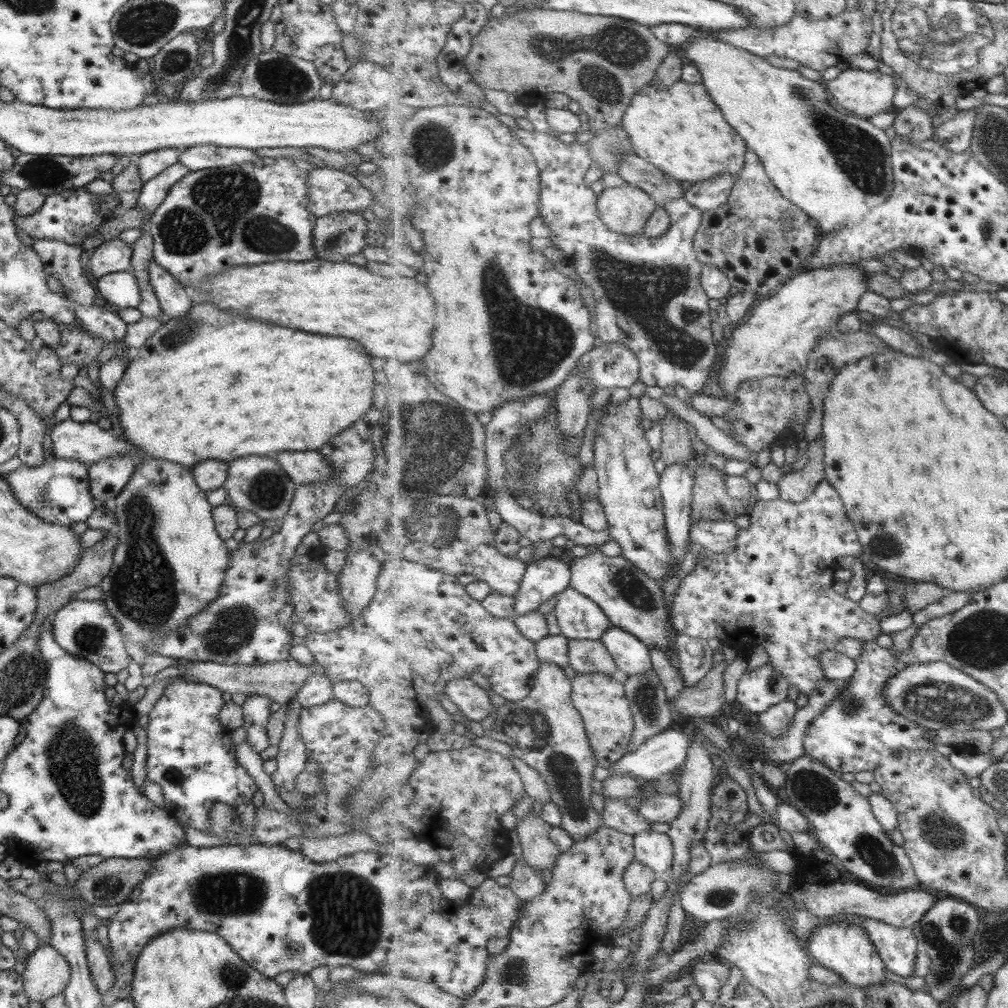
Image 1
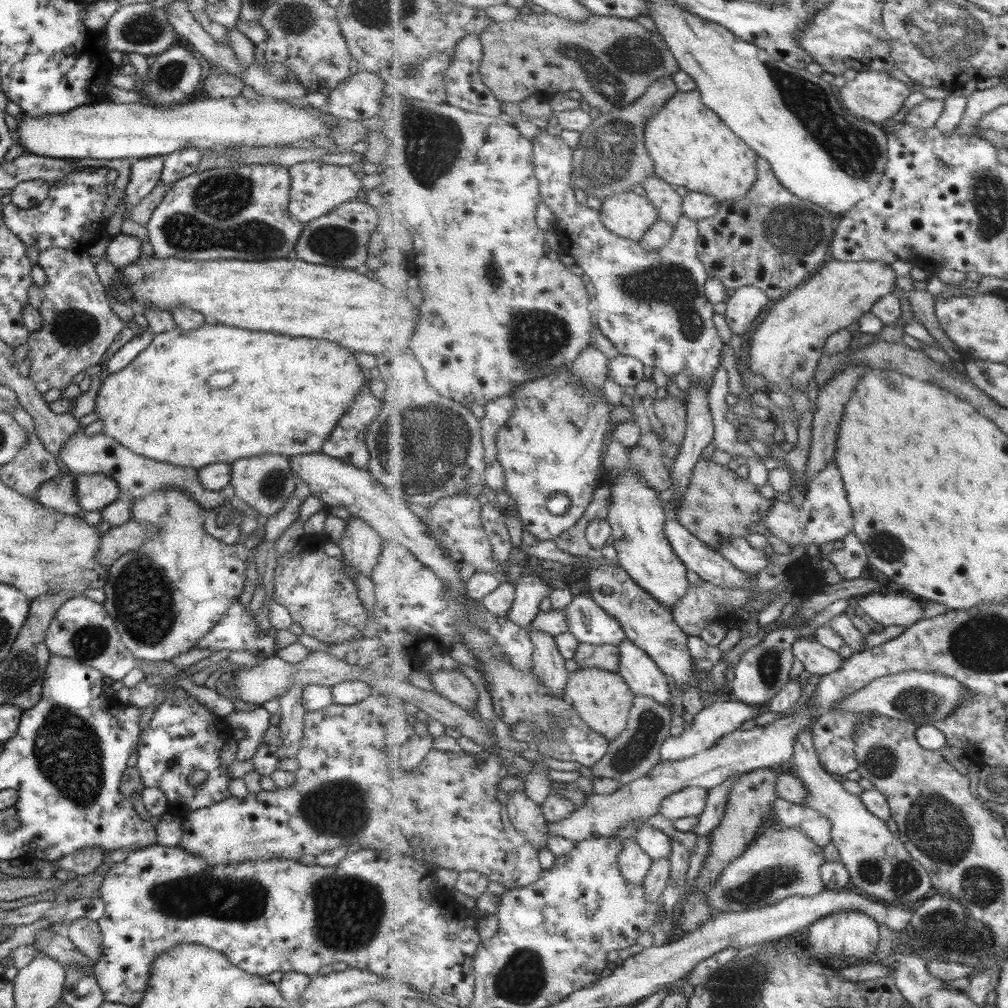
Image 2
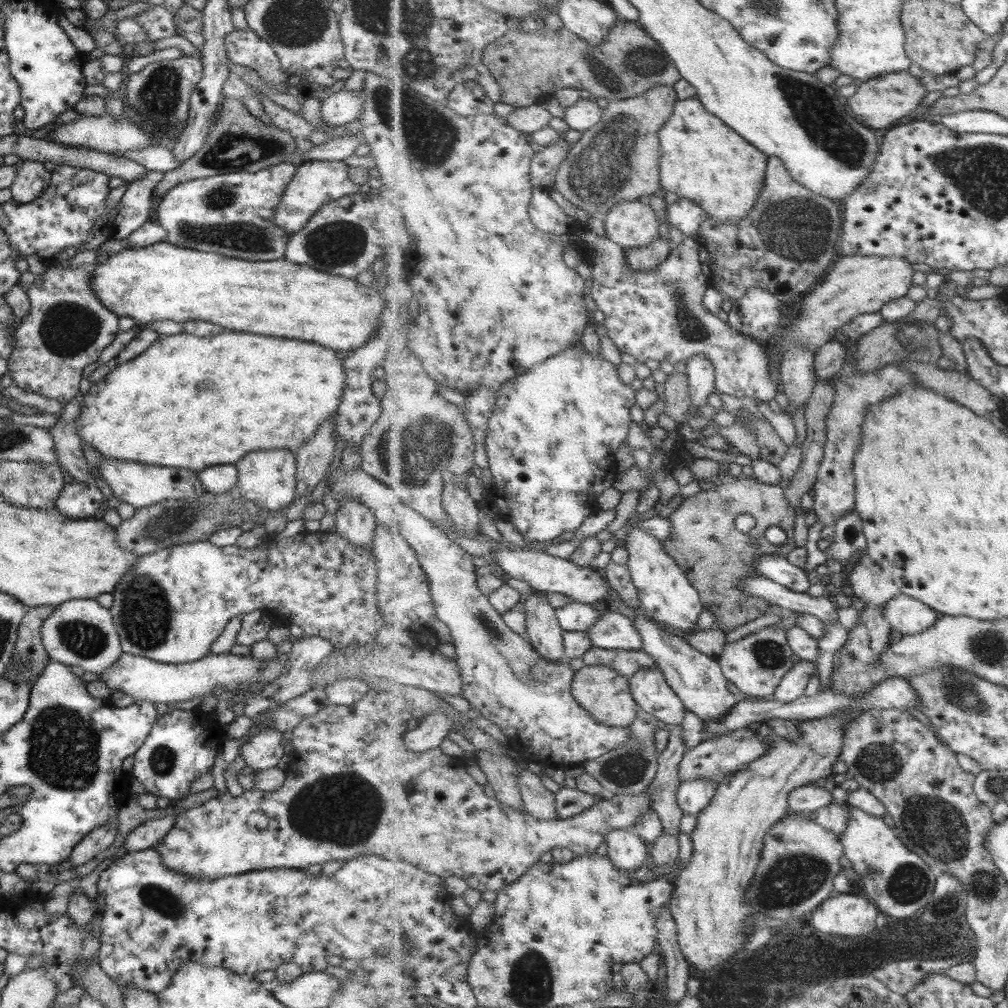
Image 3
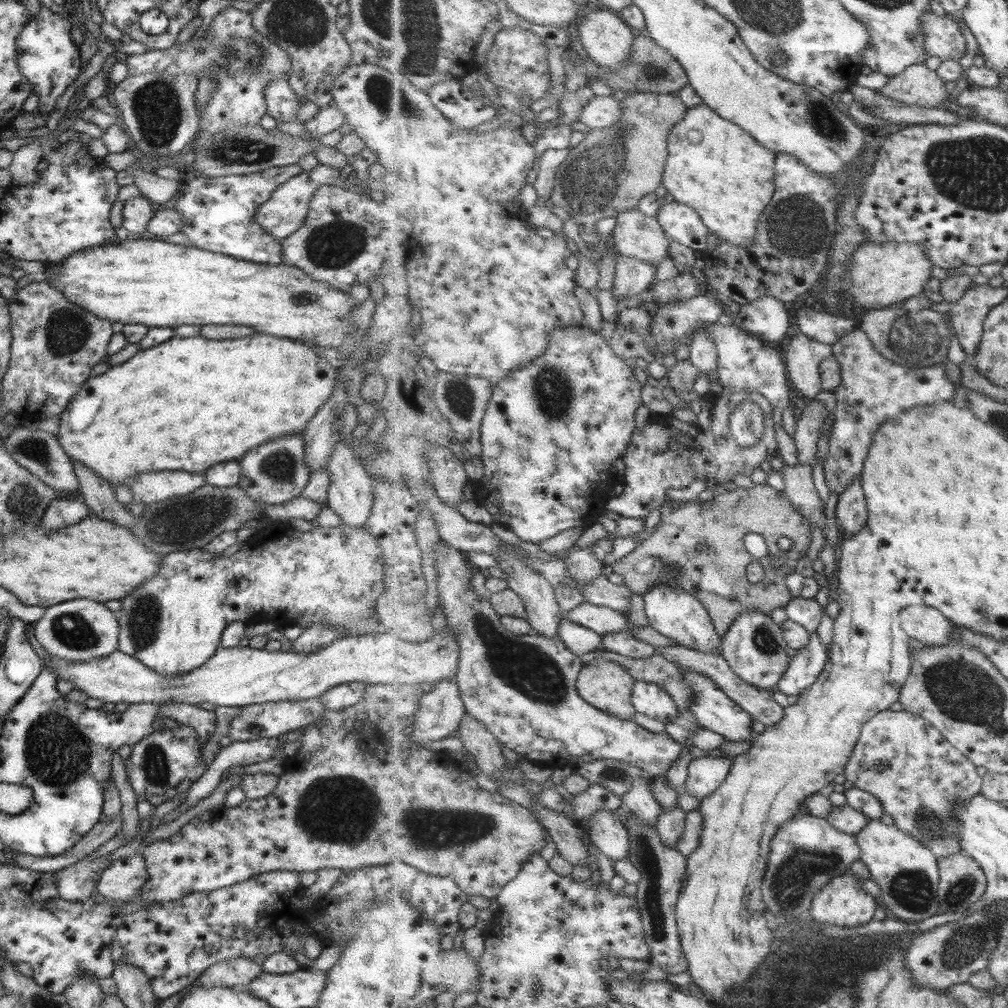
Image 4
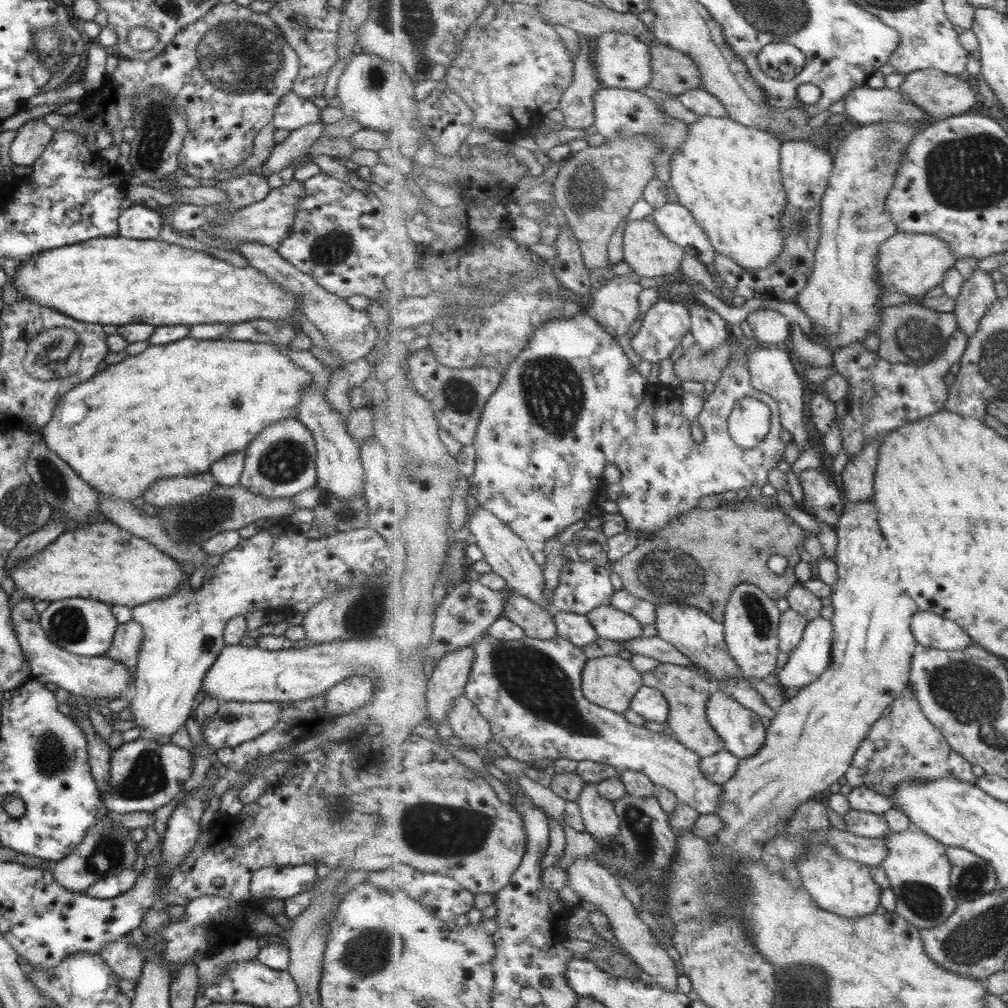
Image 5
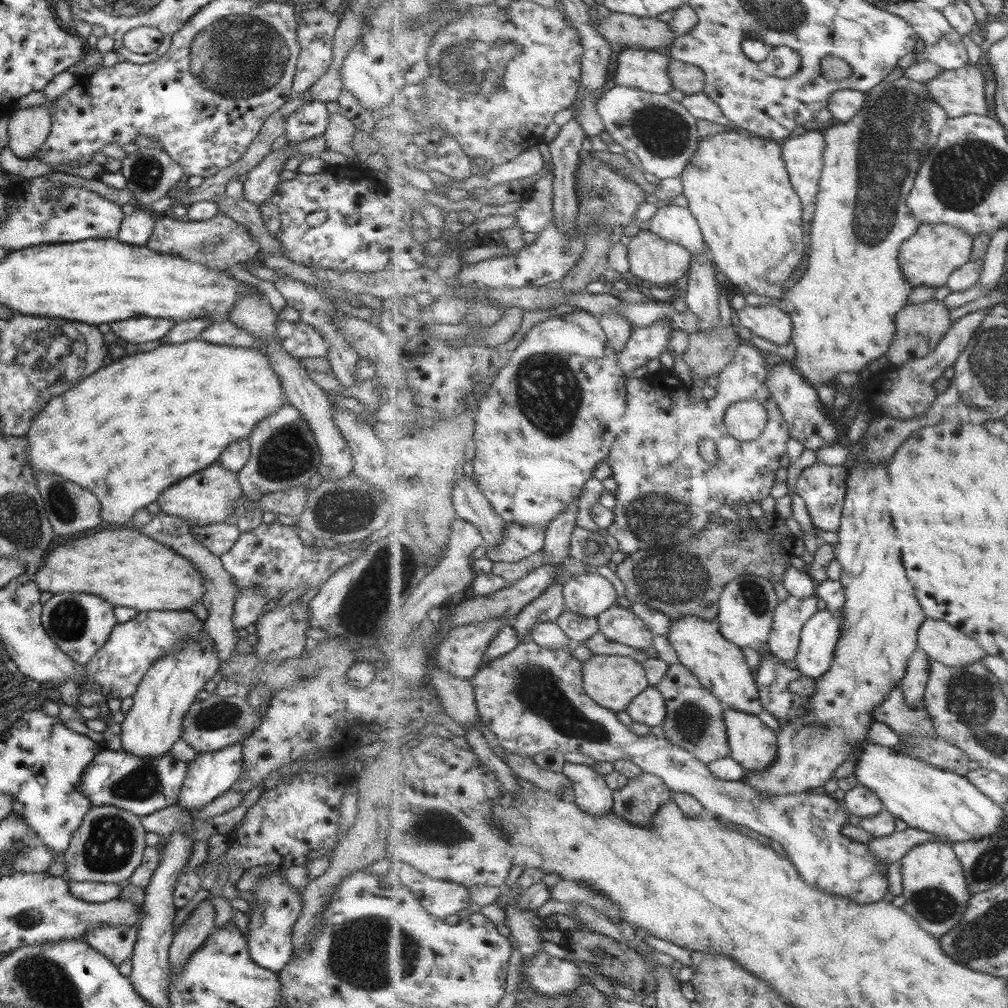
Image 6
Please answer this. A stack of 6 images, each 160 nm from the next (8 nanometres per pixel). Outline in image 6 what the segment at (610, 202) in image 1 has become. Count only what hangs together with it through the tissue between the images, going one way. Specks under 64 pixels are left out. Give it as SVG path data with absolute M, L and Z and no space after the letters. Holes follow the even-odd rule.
M649 229L638 231L637 235L632 237L628 245L627 253L630 265L629 271L633 276L643 281L648 280L661 288L677 286L677 282L679 282L687 272L690 272L693 255L688 248L676 242L665 240Z

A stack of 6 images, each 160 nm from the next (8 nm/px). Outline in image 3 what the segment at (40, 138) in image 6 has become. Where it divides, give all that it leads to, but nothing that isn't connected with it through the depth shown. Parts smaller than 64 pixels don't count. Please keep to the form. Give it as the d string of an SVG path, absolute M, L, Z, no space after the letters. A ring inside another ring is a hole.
M19 160L17 164L17 172L8 186L11 200L18 203L31 202L45 190L50 172L41 163L31 160Z

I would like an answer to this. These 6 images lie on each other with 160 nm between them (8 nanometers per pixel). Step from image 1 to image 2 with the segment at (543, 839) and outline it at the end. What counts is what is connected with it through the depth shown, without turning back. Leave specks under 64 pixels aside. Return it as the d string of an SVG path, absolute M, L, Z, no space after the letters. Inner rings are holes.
M511 791L508 793L508 813L512 823L527 838L531 848L540 850L549 850L549 838L551 838L548 829L548 820L545 818L542 805L533 802L529 796L522 791Z

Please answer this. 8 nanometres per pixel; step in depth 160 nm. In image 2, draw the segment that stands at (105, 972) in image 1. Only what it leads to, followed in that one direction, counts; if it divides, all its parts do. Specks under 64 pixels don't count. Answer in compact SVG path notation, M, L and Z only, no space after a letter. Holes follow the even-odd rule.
M75 918L68 926L68 939L90 963L95 964L101 944L101 933L96 922L89 918Z

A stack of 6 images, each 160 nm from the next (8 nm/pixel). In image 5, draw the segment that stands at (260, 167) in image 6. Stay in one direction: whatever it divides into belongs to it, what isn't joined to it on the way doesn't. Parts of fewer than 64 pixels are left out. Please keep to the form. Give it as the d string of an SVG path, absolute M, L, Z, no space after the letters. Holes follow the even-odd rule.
M322 123L306 124L292 130L282 143L275 145L261 166L261 176L266 178L293 165L314 143L320 141Z

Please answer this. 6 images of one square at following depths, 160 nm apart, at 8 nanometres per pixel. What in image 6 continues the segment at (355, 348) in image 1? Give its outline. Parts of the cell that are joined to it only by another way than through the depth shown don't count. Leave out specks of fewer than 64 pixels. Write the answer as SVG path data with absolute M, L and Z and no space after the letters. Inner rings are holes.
M198 338L175 345L161 344L149 352L126 354L121 360L117 360L117 362L105 366L105 368L99 368L91 376L81 379L75 386L69 387L66 392L51 398L45 406L41 406L41 410L33 415L31 426L29 426L29 430L23 436L25 441L27 441L24 450L25 460L32 472L50 472L51 474L61 476L67 482L77 484L79 488L89 490L97 498L97 503L100 506L100 519L103 523L123 524L123 522L126 522L130 525L133 515L139 508L146 508L151 502L155 502L157 496L167 486L171 486L177 480L187 478L189 474L193 474L193 472L209 466L211 462L215 462L219 458L221 450L227 444L231 444L231 442L235 442L239 438L247 439L249 434L251 434L251 430L253 430L253 424L257 424L257 422L281 408L285 403L287 403L287 400L283 395L281 382L277 379L277 375L273 373L273 369L269 367L267 357L257 349L217 346L216 344L203 342Z

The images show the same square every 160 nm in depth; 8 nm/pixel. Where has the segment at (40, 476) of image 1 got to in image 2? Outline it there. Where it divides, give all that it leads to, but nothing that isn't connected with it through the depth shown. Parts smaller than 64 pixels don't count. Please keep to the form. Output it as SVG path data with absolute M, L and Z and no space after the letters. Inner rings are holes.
M62 469L55 478L41 484L33 499L38 506L52 509L53 512L77 515L79 505L75 499L73 485L74 476Z

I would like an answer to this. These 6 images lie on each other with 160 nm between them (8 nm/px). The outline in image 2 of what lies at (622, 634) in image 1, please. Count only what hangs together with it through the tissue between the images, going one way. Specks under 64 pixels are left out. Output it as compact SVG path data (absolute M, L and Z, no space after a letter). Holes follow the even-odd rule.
M631 640L623 641L620 671L618 672L632 688L634 694L654 698L659 704L672 708L672 690L669 678L661 667Z

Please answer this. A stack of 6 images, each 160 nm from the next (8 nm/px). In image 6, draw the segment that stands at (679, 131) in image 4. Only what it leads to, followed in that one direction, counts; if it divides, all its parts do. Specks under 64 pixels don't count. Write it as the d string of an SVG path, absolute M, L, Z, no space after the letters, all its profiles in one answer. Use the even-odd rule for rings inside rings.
M722 132L703 136L691 163L680 176L684 184L684 196L691 212L699 221L710 256L727 281L738 285L746 294L759 294L783 299L786 284L800 268L806 255L804 208L797 194L789 171L785 166L782 145L774 139L759 135L743 136L738 132Z

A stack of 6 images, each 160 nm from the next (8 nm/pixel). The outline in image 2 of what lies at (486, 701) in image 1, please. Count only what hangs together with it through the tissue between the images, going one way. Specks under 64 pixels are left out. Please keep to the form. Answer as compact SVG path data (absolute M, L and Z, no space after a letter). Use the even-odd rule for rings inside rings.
M440 670L428 674L434 690L441 696L448 698L451 702L462 706L466 711L471 711L477 706L479 692L475 684L461 673L454 670Z

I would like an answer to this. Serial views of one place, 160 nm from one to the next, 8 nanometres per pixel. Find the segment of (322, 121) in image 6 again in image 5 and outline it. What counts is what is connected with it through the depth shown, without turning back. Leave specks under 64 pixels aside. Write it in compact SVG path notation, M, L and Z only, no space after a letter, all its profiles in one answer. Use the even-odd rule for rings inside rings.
M289 91L280 98L270 123L275 129L283 128L291 132L300 126L320 121L320 110L310 99L304 99Z

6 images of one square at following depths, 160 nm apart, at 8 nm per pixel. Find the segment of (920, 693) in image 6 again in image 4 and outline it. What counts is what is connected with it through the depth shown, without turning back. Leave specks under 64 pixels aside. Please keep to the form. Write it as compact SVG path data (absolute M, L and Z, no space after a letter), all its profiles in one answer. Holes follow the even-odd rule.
M902 709L885 710L868 720L862 729L852 758L846 766L844 776L855 787L874 794L894 819L894 824L908 835L923 842L937 856L937 860L951 854L966 854L961 837L958 836L958 816L956 808L967 799L982 792L984 778L979 776L977 765L966 757L941 731L921 715Z

